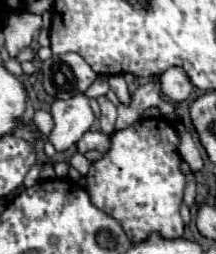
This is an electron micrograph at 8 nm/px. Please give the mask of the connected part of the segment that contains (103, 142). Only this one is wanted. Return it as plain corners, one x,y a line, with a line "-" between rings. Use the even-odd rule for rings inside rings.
87,131
87,133
81,137
81,141
77,143
77,151
79,151
79,153
85,153
85,151
89,151
89,149
97,149
97,151
101,151
101,153
107,153
109,147
111,147
111,141
109,141
109,137
107,137
105,133
101,133
101,131

